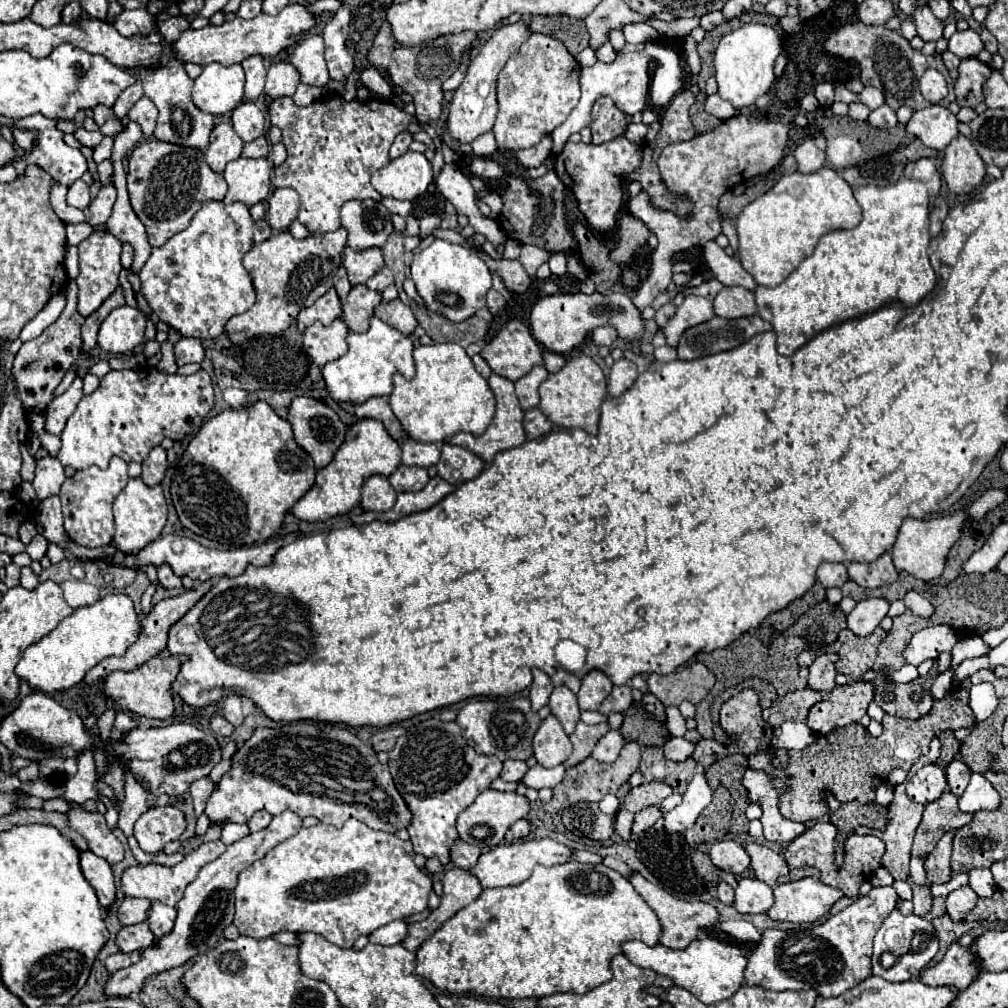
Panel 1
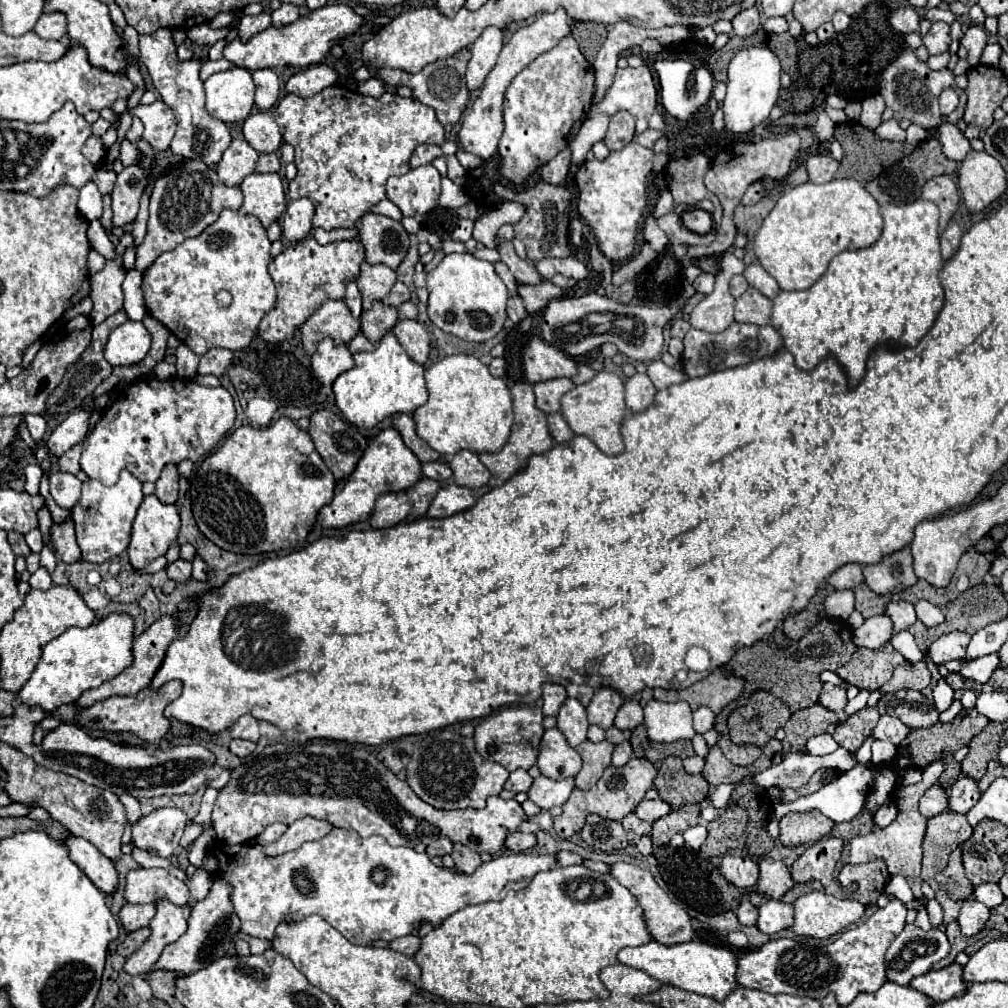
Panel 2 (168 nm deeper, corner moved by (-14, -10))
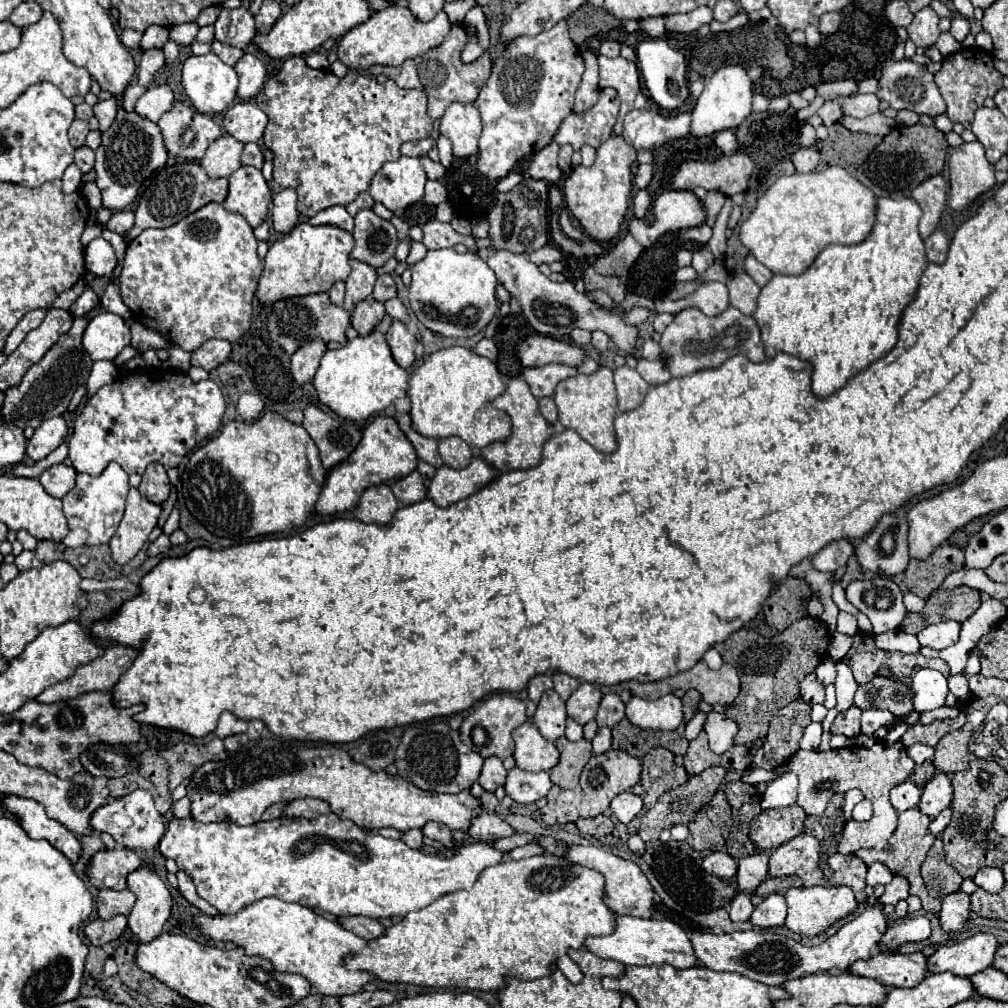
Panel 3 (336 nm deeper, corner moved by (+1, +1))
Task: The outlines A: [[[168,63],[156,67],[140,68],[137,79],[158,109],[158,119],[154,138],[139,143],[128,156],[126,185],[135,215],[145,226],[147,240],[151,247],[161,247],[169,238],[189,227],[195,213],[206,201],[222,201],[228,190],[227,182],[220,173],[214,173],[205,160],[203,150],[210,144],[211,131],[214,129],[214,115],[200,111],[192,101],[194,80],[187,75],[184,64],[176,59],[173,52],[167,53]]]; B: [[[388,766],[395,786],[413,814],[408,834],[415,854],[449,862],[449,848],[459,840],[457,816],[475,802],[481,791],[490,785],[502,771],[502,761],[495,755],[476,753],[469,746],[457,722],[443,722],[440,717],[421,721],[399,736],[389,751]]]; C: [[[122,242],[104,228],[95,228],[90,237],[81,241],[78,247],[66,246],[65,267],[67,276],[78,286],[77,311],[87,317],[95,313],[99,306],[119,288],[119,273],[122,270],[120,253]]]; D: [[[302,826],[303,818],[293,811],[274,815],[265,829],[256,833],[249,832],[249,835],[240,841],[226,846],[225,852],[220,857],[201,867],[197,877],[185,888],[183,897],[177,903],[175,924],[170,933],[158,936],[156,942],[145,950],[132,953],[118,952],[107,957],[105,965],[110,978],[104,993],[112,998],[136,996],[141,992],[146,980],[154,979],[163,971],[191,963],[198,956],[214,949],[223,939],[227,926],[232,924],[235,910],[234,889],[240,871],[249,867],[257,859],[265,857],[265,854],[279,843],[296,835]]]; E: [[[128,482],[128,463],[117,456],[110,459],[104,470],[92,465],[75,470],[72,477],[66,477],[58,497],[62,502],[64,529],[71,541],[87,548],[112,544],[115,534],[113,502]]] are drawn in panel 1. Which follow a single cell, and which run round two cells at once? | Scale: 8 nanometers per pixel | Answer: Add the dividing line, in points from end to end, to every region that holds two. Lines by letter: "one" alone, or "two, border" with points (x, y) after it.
A: two, border (154, 138), (183, 146), (199, 148), (202, 151)
B: one
C: two, border (78, 247), (79, 272), (74, 280)
D: two, border (139, 952), (139, 957), (134, 962), (110, 974)
E: one

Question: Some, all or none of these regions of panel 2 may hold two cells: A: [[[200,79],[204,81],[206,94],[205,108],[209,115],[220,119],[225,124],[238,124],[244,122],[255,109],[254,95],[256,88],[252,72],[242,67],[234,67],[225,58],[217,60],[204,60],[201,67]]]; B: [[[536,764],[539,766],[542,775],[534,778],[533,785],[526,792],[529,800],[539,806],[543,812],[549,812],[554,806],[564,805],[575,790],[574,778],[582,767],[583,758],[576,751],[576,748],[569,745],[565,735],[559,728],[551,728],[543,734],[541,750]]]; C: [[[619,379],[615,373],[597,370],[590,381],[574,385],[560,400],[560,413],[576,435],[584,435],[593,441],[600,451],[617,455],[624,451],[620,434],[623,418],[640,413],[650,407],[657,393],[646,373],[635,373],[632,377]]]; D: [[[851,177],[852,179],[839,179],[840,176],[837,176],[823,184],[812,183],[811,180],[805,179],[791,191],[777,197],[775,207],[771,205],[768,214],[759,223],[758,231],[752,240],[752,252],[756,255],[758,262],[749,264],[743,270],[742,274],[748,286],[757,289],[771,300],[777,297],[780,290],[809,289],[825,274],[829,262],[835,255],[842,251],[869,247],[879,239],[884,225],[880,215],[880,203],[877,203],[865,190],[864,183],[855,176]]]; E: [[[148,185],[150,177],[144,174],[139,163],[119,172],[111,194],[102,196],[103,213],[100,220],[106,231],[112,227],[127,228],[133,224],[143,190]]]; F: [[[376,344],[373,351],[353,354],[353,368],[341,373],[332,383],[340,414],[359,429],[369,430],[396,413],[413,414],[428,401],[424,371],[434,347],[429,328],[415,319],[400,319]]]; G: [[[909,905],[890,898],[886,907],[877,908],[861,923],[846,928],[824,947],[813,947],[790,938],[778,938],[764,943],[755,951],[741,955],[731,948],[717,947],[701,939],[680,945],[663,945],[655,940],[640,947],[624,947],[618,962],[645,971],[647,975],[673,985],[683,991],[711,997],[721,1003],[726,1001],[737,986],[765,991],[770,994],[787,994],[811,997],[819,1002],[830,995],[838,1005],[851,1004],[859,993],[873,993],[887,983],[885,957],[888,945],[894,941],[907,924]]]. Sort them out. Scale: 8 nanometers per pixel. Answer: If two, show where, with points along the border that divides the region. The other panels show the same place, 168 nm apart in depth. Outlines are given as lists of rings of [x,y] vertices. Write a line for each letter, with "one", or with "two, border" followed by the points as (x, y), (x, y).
A: two, border (233, 67), (214, 72), (204, 82)
B: two, border (542, 775), (545, 774), (555, 779), (567, 776), (574, 777)
C: two, border (625, 379), (623, 382), (623, 400), (629, 412)
D: two, border (757, 263), (776, 282), (780, 289)
E: two, border (110, 194), (110, 222), (113, 226)
F: two, border (393, 330), (392, 332), (402, 348), (412, 358), (424, 365)
G: two, border (739, 955), (737, 958), (736, 976), (738, 985)

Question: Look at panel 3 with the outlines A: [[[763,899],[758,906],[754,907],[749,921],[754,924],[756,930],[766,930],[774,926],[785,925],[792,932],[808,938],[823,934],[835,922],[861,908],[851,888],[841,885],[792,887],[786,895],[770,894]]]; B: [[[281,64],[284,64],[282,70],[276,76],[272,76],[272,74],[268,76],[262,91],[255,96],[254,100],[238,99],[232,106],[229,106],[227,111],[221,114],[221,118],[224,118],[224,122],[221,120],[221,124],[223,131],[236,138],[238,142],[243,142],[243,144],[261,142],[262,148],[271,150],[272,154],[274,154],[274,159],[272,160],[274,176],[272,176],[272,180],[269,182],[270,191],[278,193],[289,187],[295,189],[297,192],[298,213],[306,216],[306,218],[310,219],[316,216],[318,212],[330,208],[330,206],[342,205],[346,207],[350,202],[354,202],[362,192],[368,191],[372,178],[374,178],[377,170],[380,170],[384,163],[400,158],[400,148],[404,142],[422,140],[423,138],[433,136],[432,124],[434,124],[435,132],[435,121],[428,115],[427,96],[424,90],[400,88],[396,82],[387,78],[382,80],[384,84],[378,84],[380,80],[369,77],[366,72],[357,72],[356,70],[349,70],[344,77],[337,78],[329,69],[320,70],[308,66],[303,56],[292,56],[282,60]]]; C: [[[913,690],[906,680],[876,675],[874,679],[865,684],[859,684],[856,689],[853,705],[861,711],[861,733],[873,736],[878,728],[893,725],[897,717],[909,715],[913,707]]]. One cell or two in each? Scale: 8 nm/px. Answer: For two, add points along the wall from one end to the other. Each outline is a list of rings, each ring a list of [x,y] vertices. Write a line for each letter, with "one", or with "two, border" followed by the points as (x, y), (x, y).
A: two, border (785, 895), (786, 910), (785, 924)
B: two, border (254, 100), (257, 107), (267, 117), (261, 142)
C: two, border (861, 711), (871, 708), (888, 709), (897, 716)

